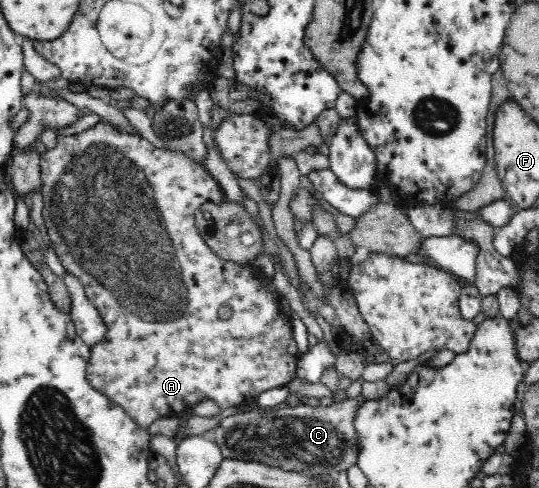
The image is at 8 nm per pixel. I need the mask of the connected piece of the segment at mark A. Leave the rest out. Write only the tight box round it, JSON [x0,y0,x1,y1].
[40,125,300,429]

